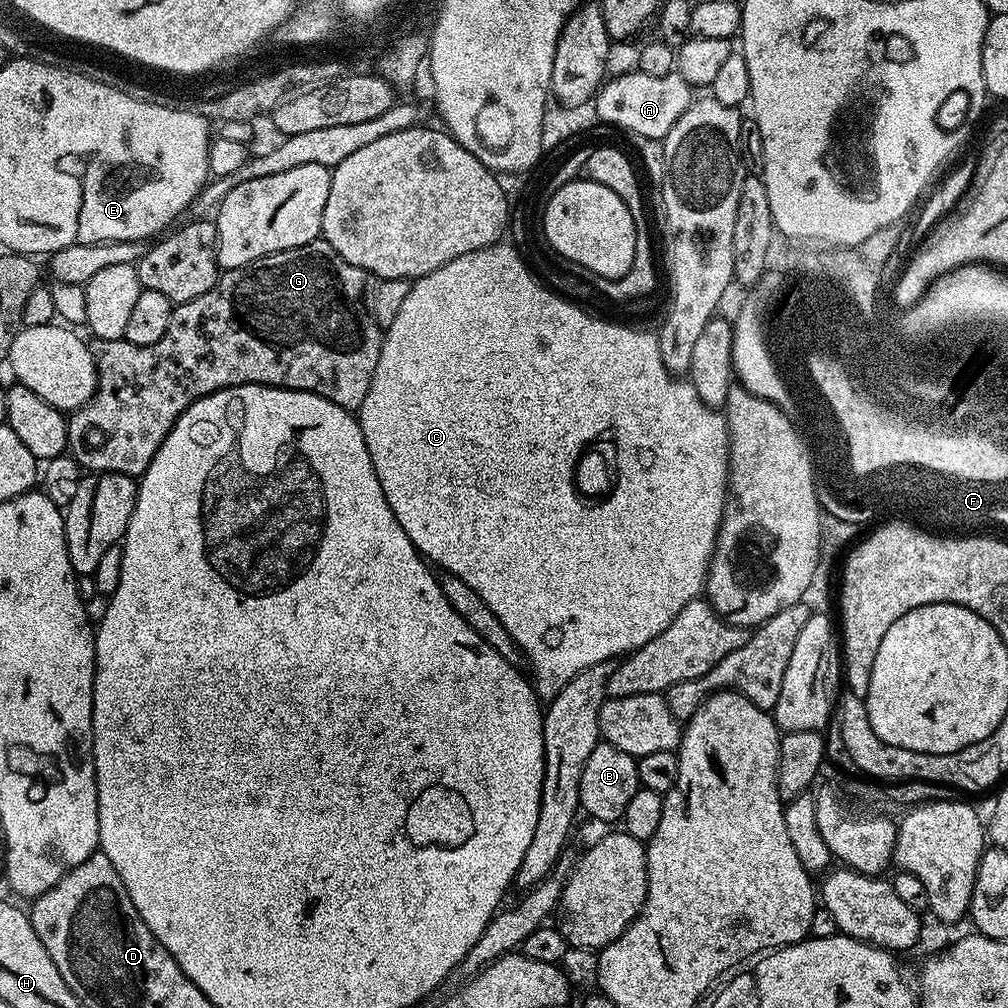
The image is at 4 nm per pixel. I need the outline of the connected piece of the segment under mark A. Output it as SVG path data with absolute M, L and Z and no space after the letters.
M639 70L624 72L607 81L594 97L596 116L604 124L613 124L616 128L625 128L636 136L645 136L648 140L663 141L664 136L682 118L694 99L693 85L678 74L654 78L654 74L642 74Z

